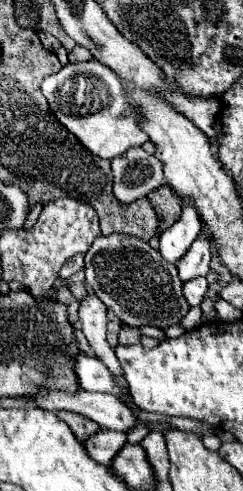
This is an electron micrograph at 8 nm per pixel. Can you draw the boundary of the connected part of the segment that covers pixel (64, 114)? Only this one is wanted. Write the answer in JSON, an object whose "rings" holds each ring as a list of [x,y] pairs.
{"rings":[[[96,60],[68,64],[58,74],[46,76],[40,90],[56,120],[64,124],[64,128],[72,132],[94,156],[114,160],[116,156],[122,156],[130,148],[142,146],[148,140],[148,136],[136,128],[136,116],[124,96],[120,78]]]}

